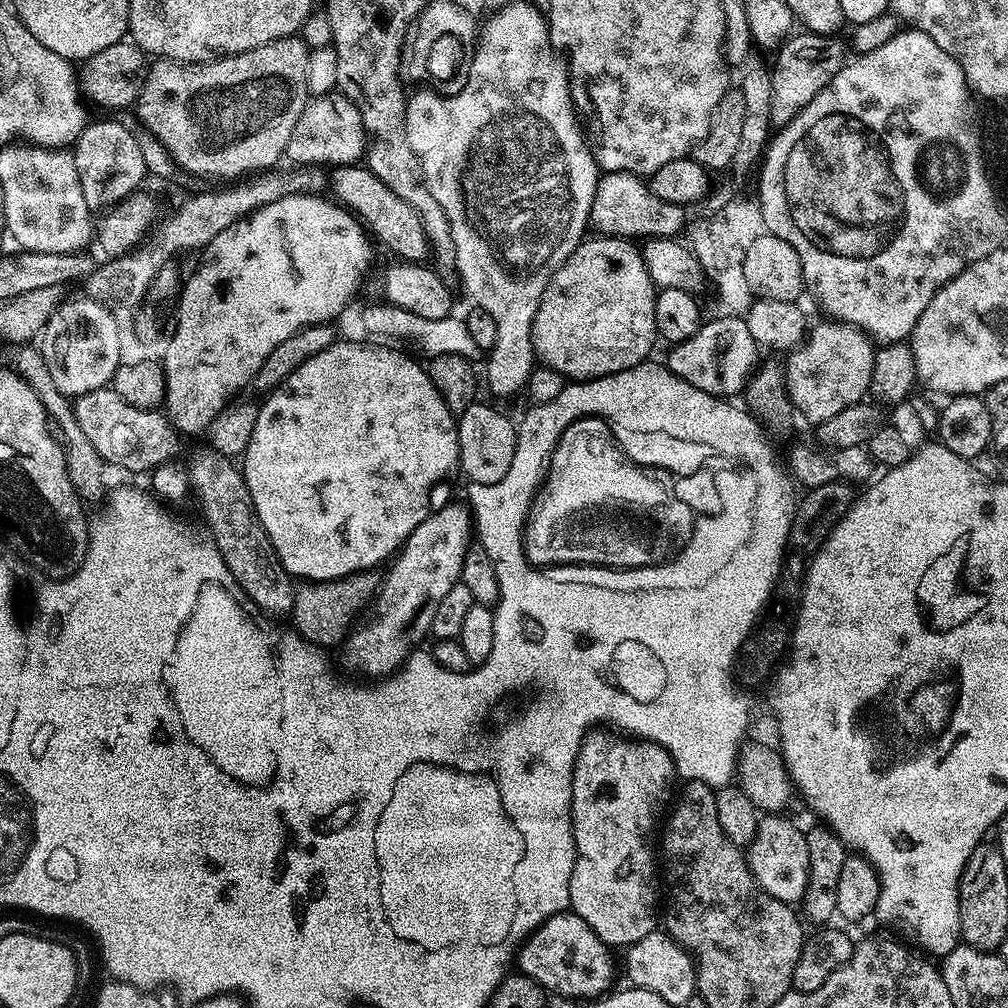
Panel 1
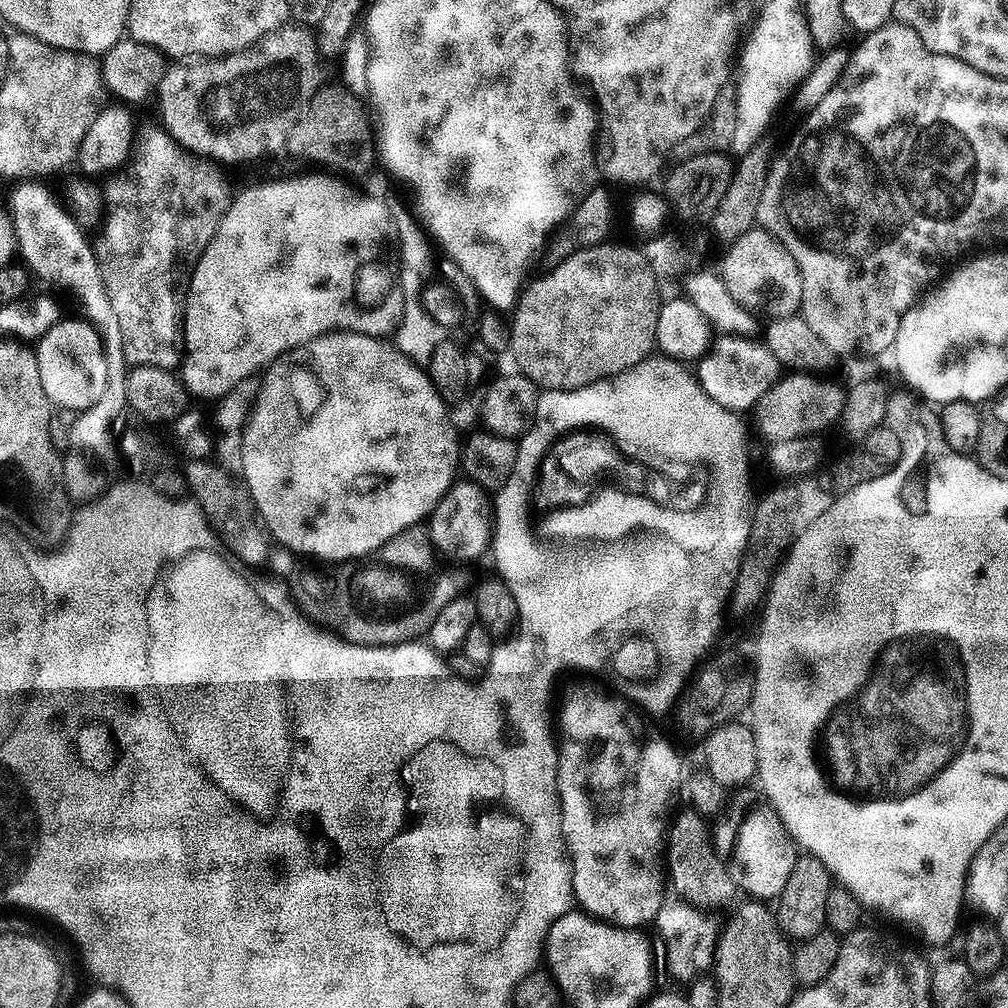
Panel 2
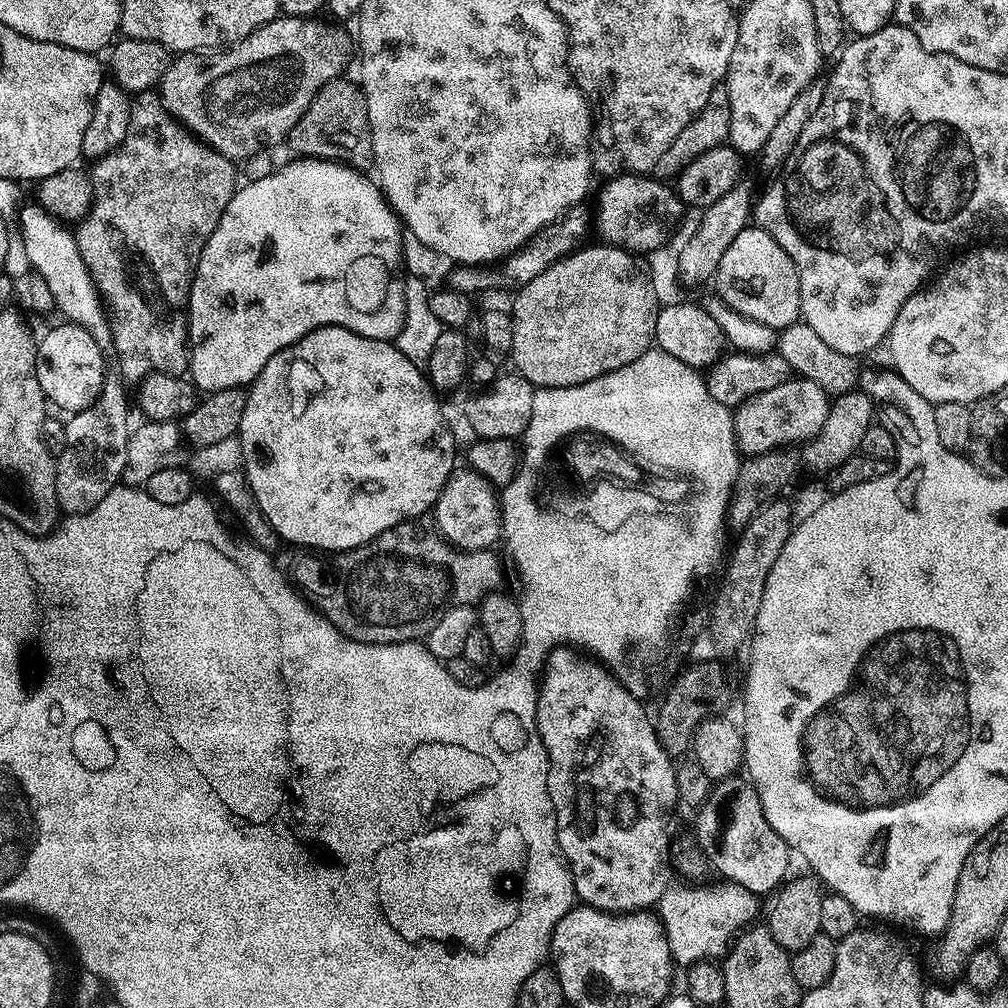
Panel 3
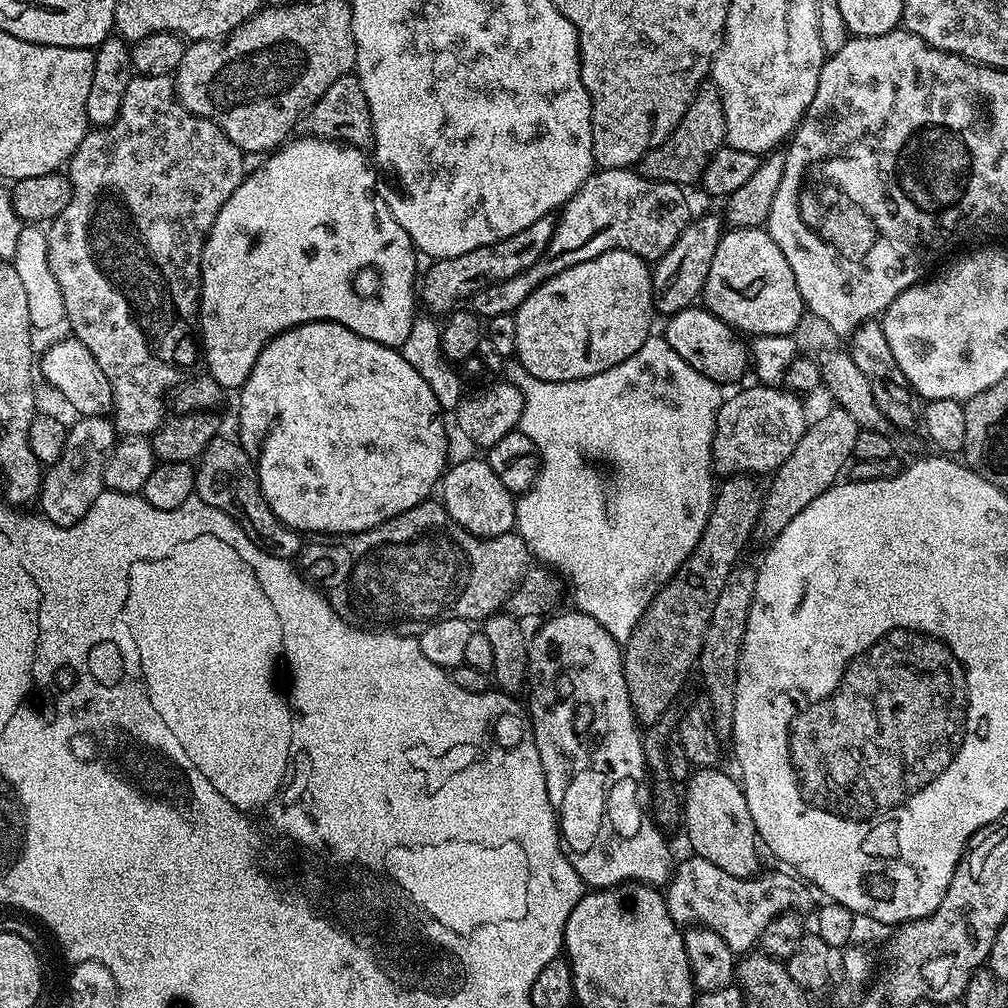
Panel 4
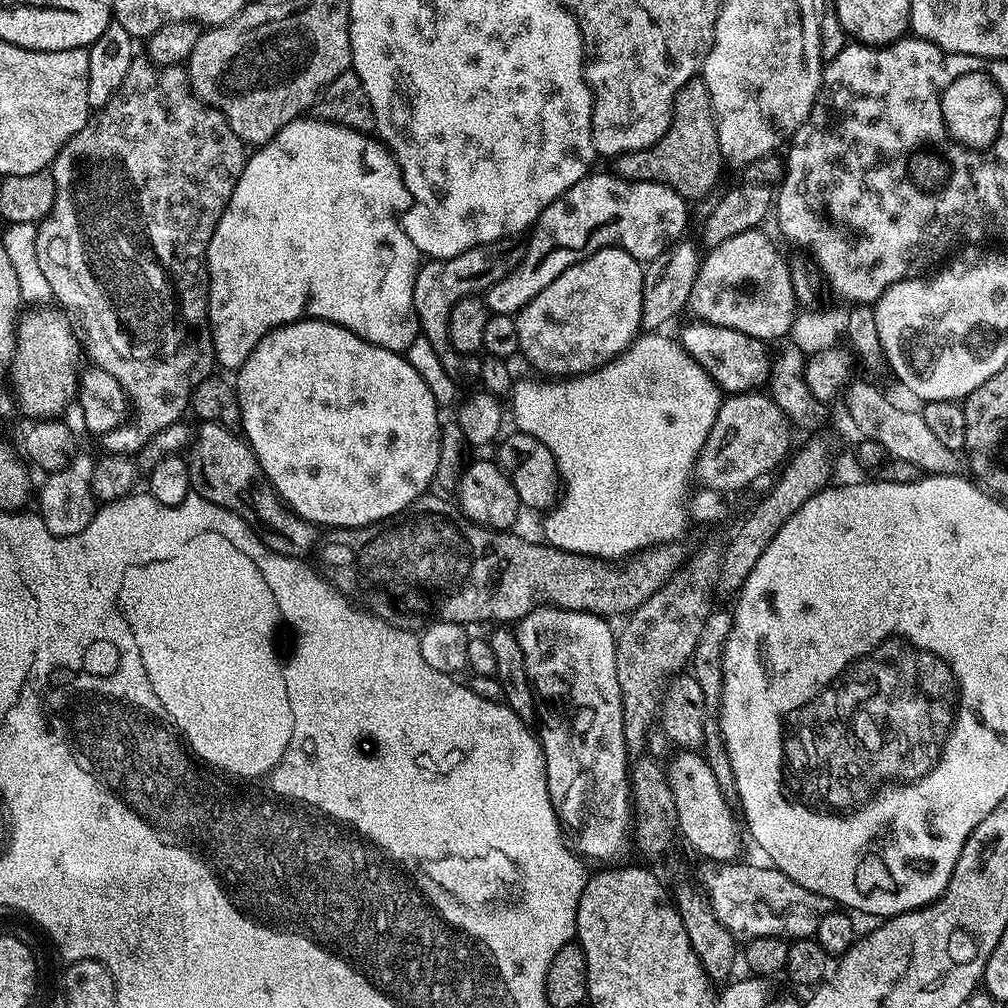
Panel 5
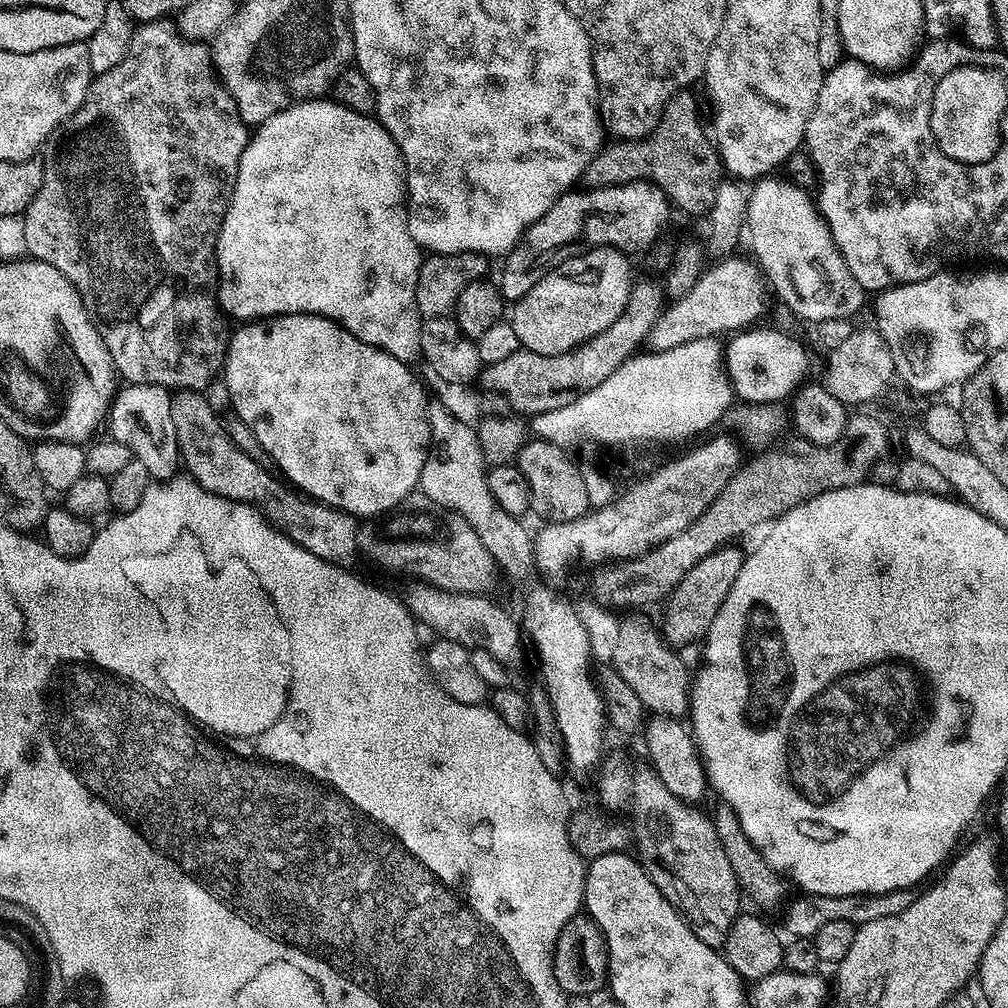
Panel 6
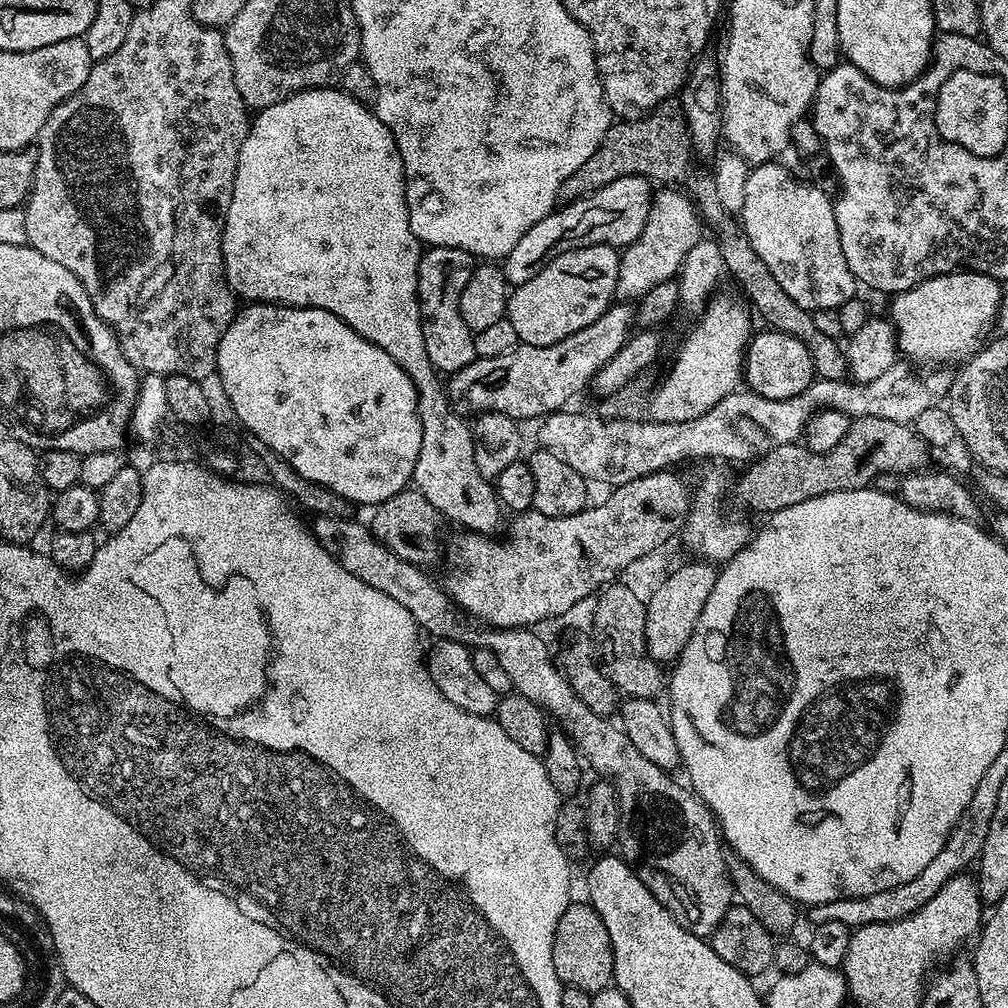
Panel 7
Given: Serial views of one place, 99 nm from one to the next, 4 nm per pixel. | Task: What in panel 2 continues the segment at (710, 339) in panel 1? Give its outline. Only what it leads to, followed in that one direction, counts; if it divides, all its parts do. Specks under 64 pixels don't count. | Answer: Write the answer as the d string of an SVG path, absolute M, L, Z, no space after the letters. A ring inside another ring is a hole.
M733 333L717 335L697 361L696 367L698 367L697 380L706 390L706 394L720 406L738 413L753 409L761 397L777 383L782 374L781 364L777 362L766 344L754 338Z

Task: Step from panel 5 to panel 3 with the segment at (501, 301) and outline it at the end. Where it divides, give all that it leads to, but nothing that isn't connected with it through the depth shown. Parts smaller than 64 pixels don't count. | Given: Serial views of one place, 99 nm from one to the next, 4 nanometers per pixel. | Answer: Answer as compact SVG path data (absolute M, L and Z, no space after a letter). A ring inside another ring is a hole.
M621 174L613 176L600 192L594 208L594 232L603 243L624 248L633 254L656 252L676 228L686 205L667 183L648 174Z

